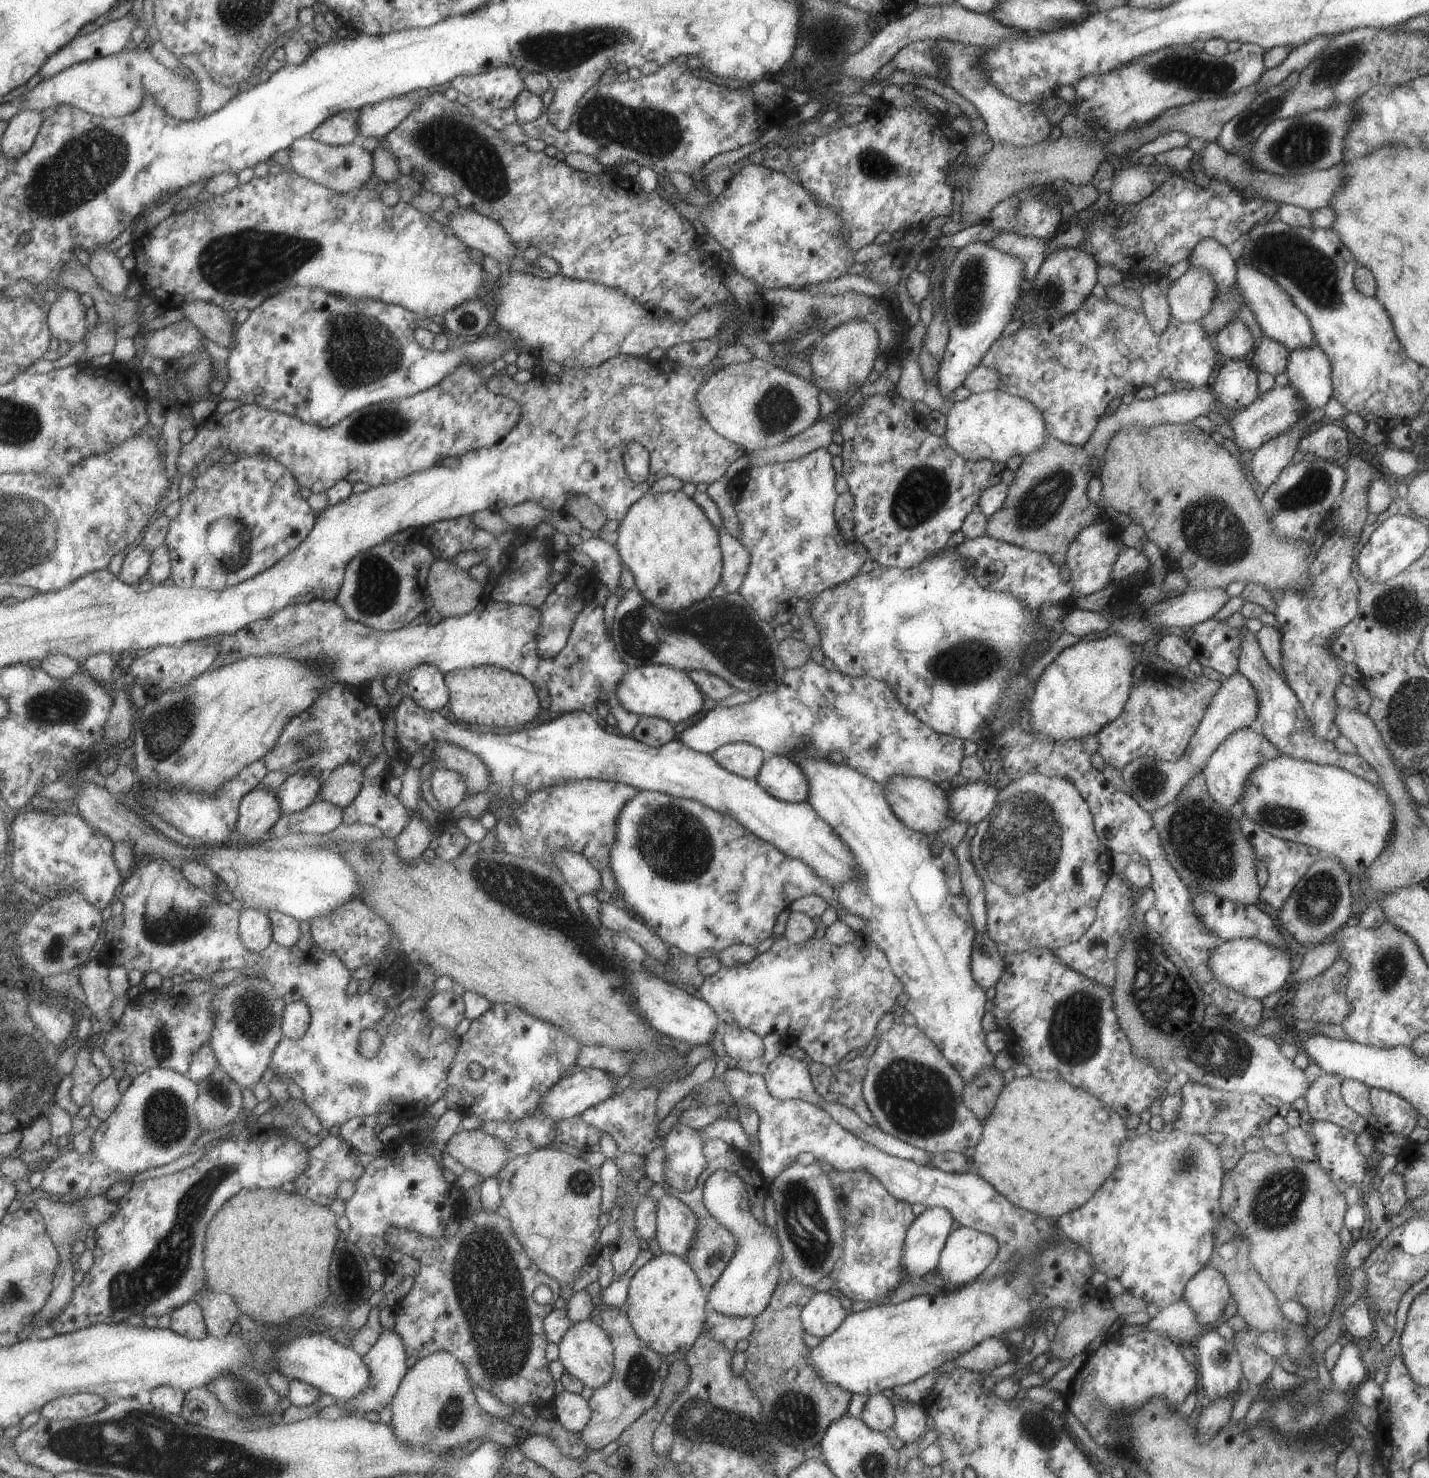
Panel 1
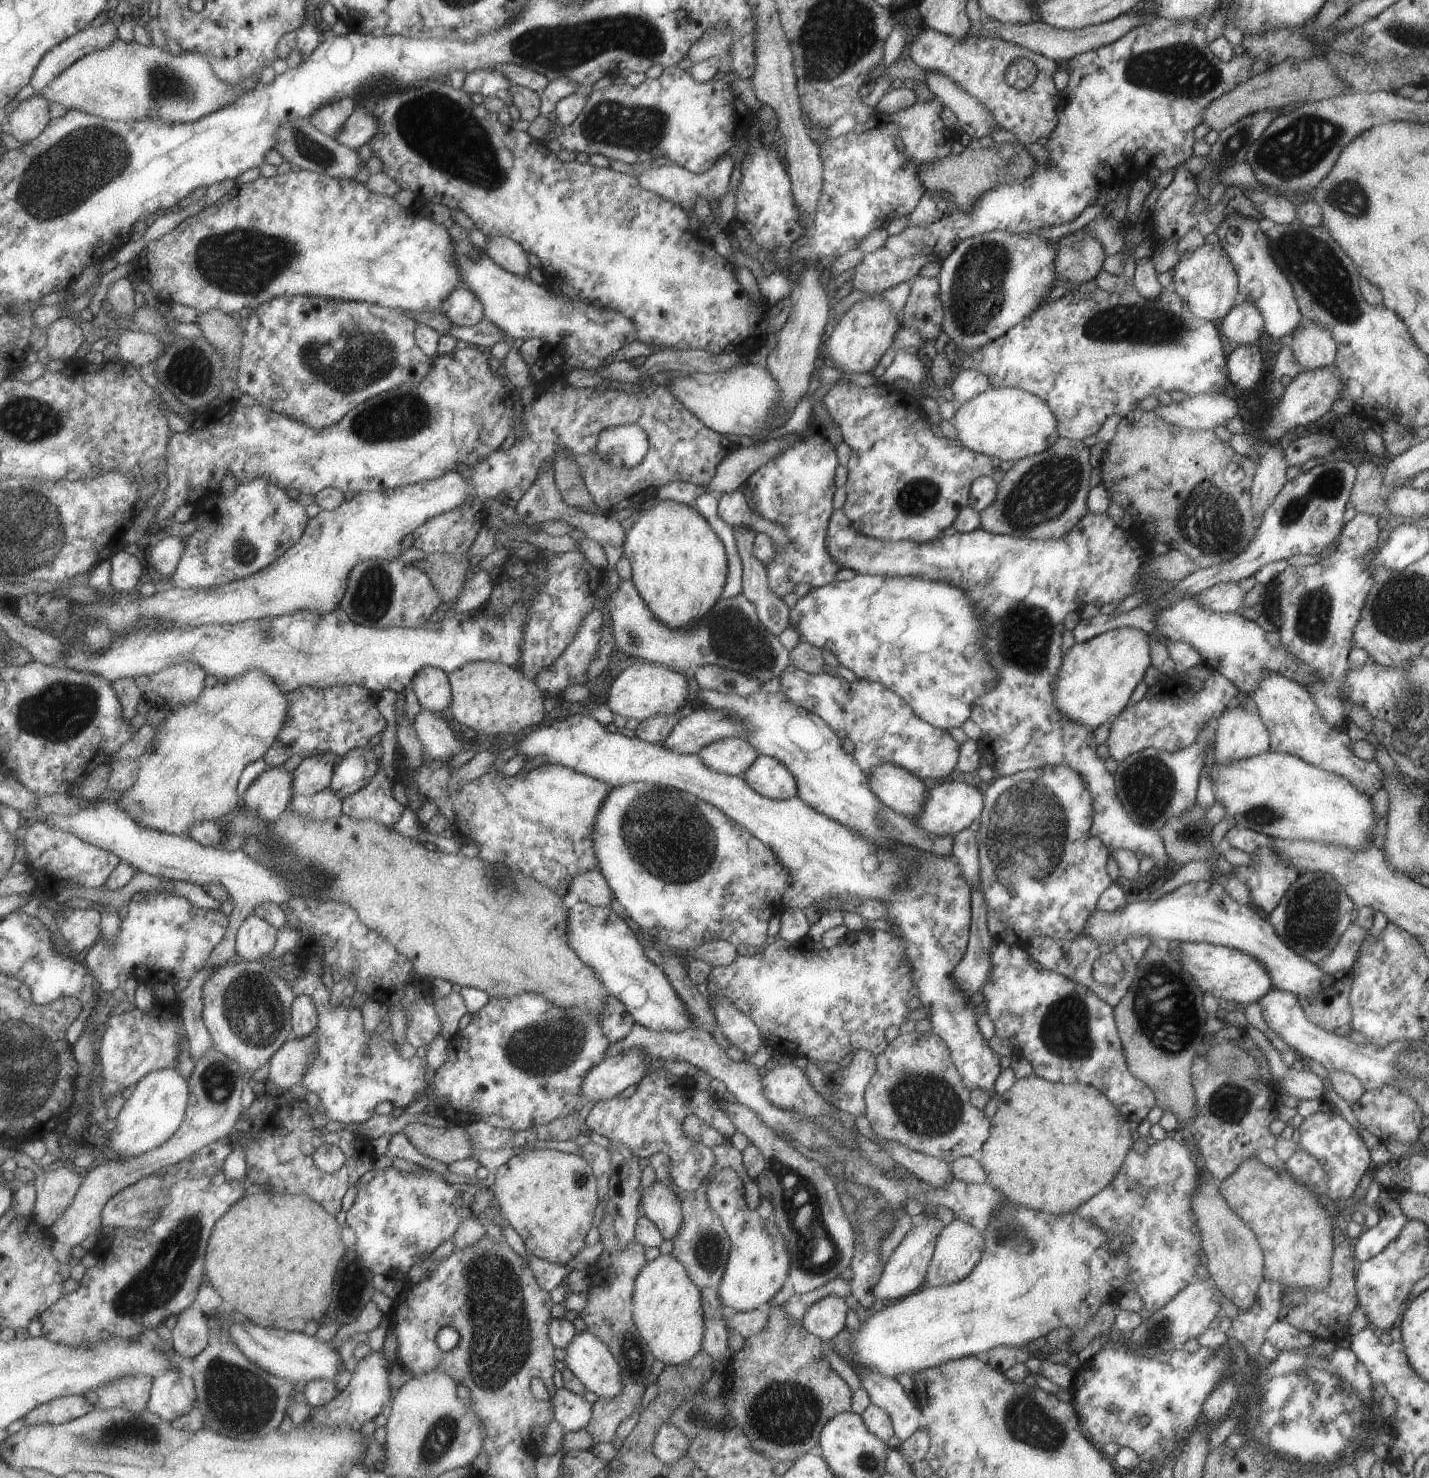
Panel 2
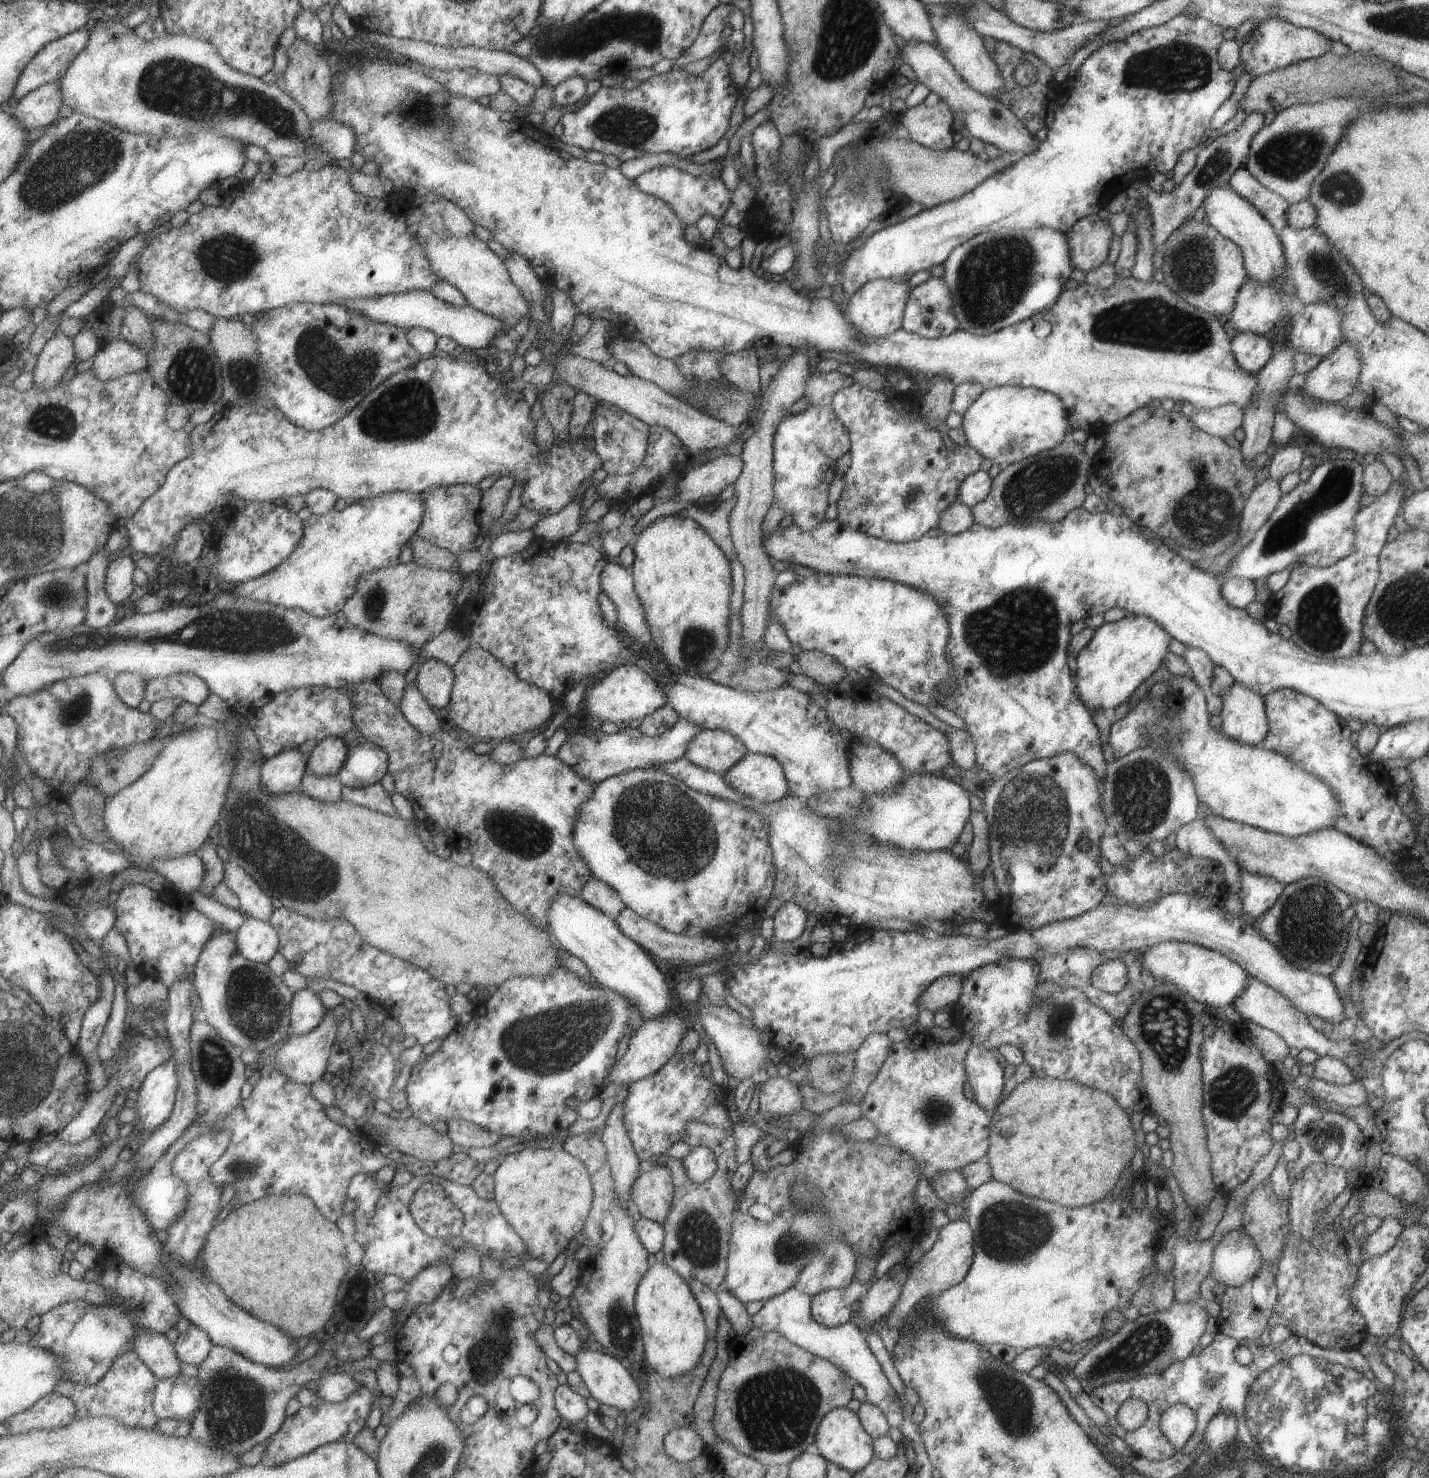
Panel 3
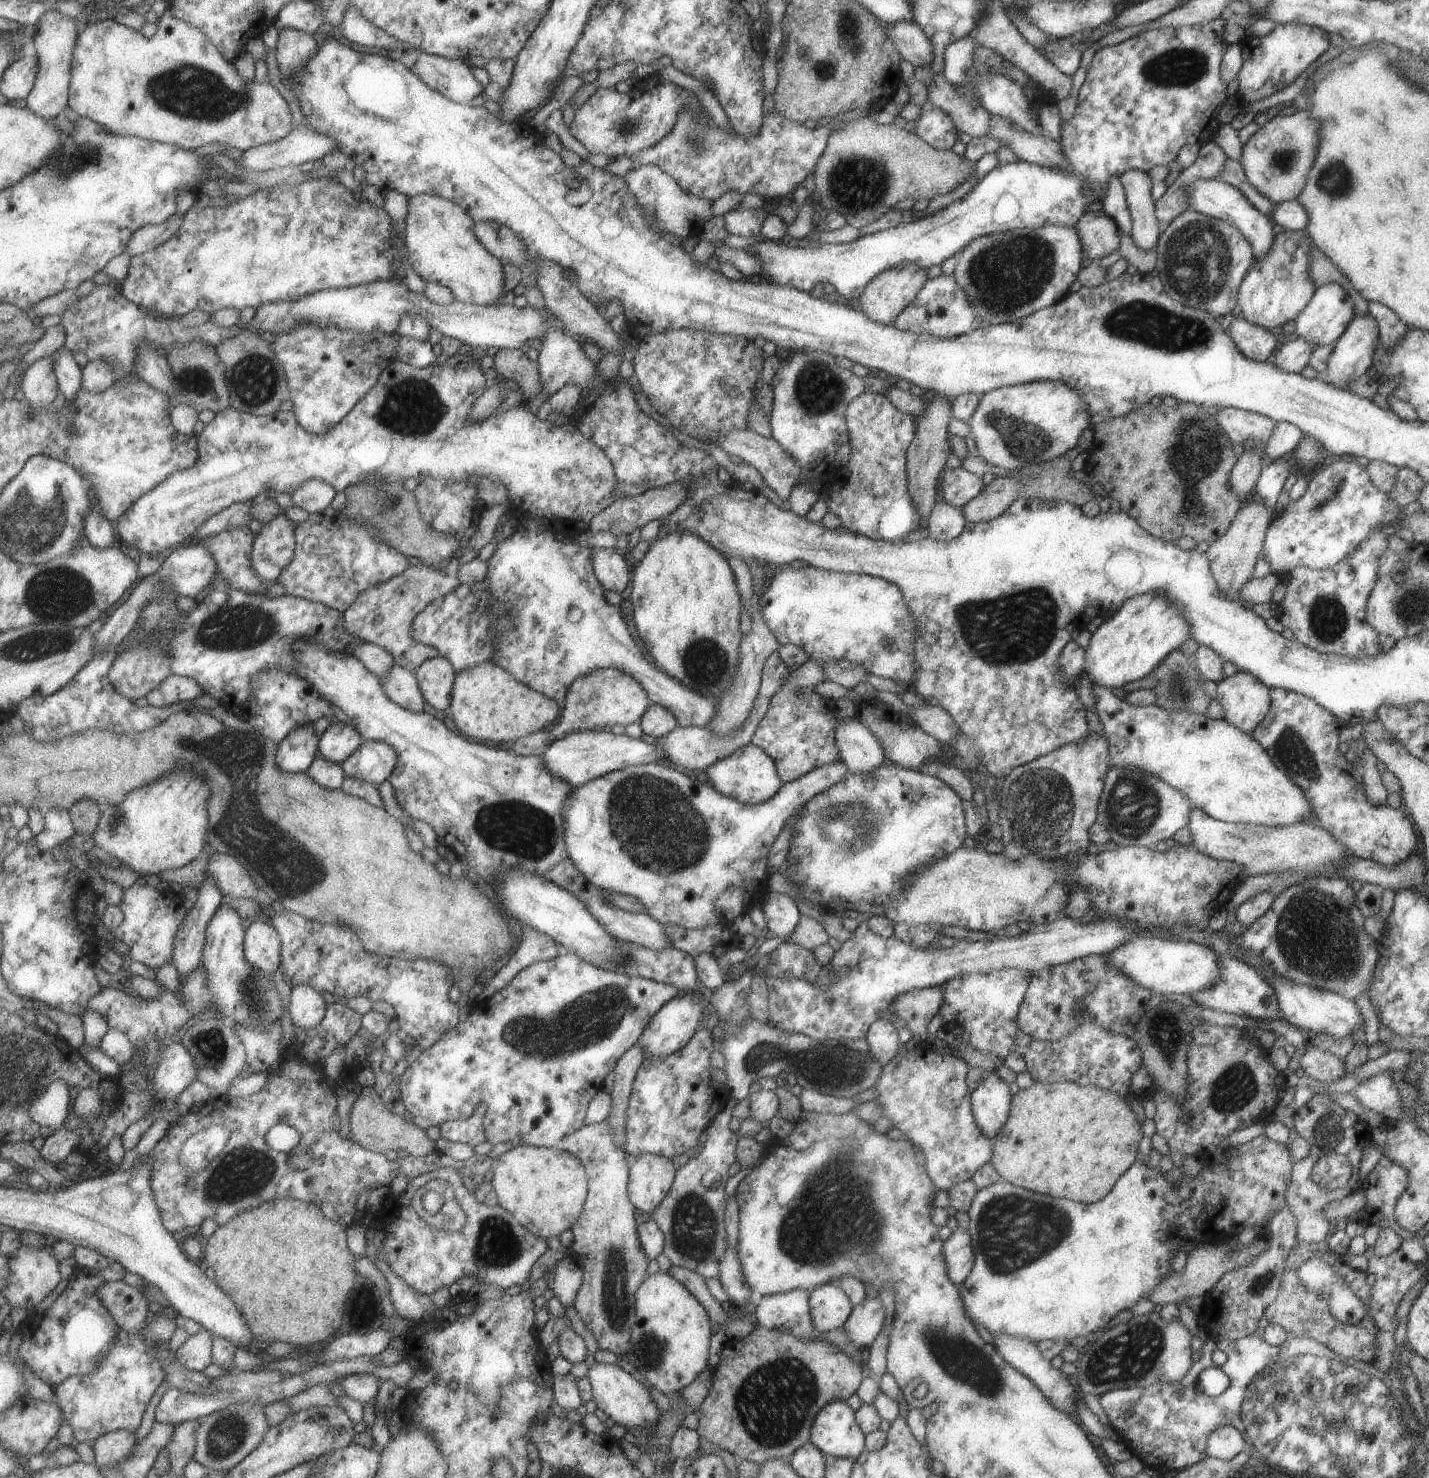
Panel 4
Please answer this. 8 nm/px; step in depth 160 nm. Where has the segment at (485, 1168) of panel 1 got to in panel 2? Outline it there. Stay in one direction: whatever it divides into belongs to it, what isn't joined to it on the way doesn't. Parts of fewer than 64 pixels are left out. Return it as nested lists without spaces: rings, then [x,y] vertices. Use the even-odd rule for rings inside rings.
[[[416,1122],[408,1124],[403,1133],[421,1154],[441,1164],[473,1157],[465,1125],[448,1122],[446,1127],[436,1128]]]

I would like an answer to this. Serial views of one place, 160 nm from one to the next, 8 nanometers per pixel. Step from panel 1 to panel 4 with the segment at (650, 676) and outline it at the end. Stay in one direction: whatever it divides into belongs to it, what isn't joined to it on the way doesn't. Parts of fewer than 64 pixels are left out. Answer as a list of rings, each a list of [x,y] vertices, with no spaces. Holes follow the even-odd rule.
[[[615,668],[593,670],[585,676],[577,676],[577,680],[569,684],[559,719],[547,729],[549,742],[564,737],[566,732],[601,730],[604,726],[613,727],[617,724],[625,727],[640,720],[647,706],[649,698],[635,678]]]

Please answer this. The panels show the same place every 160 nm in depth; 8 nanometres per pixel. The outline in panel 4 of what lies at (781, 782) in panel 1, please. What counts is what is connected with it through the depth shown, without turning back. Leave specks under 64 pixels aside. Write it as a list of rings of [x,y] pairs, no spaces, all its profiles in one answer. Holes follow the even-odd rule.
[[[750,743],[737,748],[733,754],[725,756],[706,769],[705,774],[713,789],[719,794],[737,800],[741,804],[755,805],[772,798],[781,788],[782,783],[775,769],[775,762],[757,746]]]

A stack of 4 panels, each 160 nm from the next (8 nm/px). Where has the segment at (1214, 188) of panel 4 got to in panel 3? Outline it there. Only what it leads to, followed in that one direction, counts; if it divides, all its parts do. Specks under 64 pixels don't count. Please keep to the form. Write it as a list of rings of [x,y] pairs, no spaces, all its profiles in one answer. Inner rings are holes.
[[[1227,185],[1211,189],[1203,199],[1202,205],[1205,222],[1241,249],[1249,278],[1265,284],[1285,275],[1286,260],[1279,235],[1273,225],[1248,200]]]

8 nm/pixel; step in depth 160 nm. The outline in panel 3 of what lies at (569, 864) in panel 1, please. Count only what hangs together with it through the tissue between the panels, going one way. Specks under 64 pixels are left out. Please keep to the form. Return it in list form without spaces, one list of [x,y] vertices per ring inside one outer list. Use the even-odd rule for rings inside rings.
[[[593,878],[582,888],[579,898],[612,919],[626,907],[621,897],[610,886]]]

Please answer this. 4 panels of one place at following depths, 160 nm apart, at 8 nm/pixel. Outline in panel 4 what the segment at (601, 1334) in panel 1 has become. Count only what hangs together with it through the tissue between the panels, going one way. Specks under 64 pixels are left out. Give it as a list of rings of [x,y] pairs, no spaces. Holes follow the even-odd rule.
[[[594,1363],[585,1374],[592,1390],[592,1400],[595,1401],[597,1408],[601,1409],[607,1417],[613,1419],[615,1425],[623,1426],[627,1432],[633,1431],[634,1428],[641,1428],[643,1433],[648,1437],[652,1433],[652,1426],[657,1424],[660,1411],[647,1388],[639,1384],[628,1374],[628,1368],[615,1366],[612,1364]]]

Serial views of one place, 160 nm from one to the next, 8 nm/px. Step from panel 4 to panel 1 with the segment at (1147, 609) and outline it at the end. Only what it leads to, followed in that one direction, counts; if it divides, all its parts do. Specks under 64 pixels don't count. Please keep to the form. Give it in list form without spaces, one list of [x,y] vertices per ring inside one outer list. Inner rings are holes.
[[[1115,633],[1097,635],[1093,640],[1081,640],[1065,647],[1034,682],[1033,696],[1028,706],[1028,717],[1032,727],[1053,742],[1080,740],[1087,734],[1097,734],[1100,728],[1115,720],[1123,710],[1134,680],[1131,672],[1137,663],[1129,639]]]

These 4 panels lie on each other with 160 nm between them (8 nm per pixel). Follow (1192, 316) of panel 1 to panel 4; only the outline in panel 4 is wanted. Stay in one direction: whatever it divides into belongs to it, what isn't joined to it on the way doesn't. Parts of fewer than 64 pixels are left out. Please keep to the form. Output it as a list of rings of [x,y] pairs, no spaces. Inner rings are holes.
[[[1189,208],[1175,216],[1160,232],[1154,252],[1155,270],[1159,273],[1157,278],[1171,300],[1211,316],[1235,312],[1239,286],[1251,269],[1254,258],[1249,242],[1231,224]]]

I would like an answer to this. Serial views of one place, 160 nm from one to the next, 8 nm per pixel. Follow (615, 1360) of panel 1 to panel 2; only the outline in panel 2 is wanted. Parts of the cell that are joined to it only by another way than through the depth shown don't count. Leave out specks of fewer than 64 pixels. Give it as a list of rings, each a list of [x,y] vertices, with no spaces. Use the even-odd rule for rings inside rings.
[[[602,1215],[598,1226],[599,1238],[603,1248],[593,1265],[586,1268],[590,1278],[587,1301],[577,1316],[583,1319],[586,1330],[599,1339],[616,1358],[622,1372],[622,1391],[615,1397],[606,1399],[597,1397],[592,1404],[591,1418],[584,1426],[594,1443],[609,1443],[614,1438],[615,1428],[639,1404],[645,1389],[645,1377],[650,1373],[654,1358],[648,1346],[640,1337],[632,1319],[632,1292],[634,1280],[641,1267],[646,1263],[642,1244],[631,1243],[628,1247],[618,1245],[610,1216]]]

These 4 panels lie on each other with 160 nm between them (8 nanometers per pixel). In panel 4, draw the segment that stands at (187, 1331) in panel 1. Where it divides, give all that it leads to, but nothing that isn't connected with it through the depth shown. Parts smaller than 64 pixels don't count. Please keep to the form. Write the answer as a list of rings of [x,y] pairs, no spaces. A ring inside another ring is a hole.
[[[207,1330],[190,1336],[176,1351],[179,1363],[203,1372],[213,1363],[214,1336]]]

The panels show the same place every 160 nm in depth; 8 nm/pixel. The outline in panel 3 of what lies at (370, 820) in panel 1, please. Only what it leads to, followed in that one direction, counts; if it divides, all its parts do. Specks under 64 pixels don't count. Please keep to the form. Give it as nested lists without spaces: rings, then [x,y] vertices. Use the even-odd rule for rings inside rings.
[[[382,782],[368,787],[344,787],[342,798],[348,803],[397,817],[397,810],[391,802],[391,794]]]

